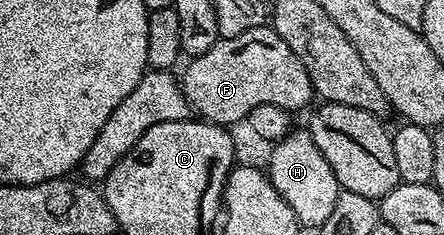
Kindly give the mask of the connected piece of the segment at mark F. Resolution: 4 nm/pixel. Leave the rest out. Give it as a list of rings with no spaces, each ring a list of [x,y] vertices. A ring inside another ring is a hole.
[[[262,26],[255,30],[247,30],[247,34],[239,34],[236,38],[220,38],[207,50],[207,54],[199,54],[188,61],[185,73],[180,73],[181,89],[187,98],[190,109],[200,119],[208,120],[211,124],[234,126],[246,119],[255,106],[279,106],[286,108],[290,114],[296,113],[296,108],[305,108],[309,99],[314,99],[313,83],[299,58],[295,58],[295,50],[279,38],[272,26]]]

